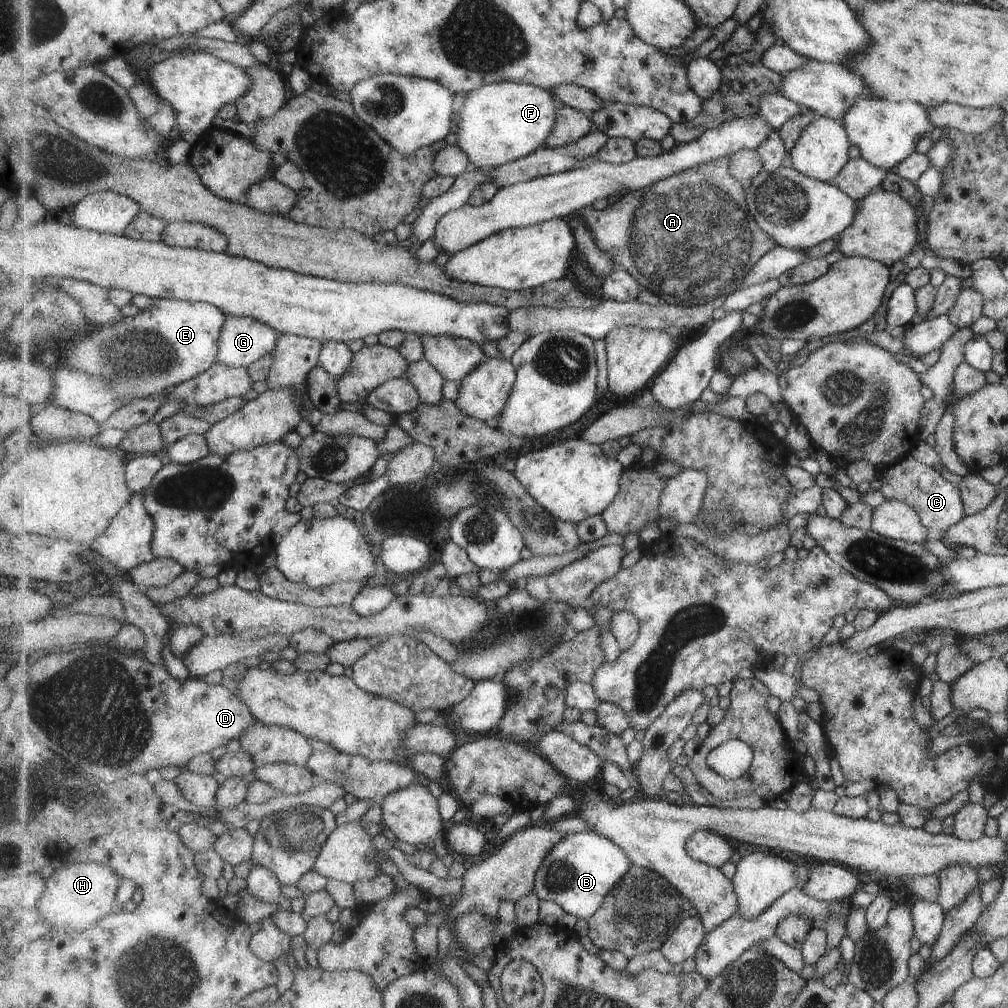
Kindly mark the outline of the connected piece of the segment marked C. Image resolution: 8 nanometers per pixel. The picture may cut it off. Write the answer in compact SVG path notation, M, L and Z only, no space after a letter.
M907 456L902 461L894 462L890 467L882 468L879 491L885 499L895 499L908 504L919 517L920 523L929 530L943 532L965 516L963 504L959 500L957 486L949 484L933 468L917 462Z

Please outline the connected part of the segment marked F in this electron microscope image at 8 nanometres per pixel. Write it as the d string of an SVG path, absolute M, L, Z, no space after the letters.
M499 81L488 85L480 86L477 90L471 91L466 97L464 97L458 104L456 110L457 116L457 130L456 136L458 137L458 146L461 147L469 156L470 162L473 166L481 167L484 169L494 169L505 165L508 162L516 161L517 159L523 158L532 152L535 152L538 148L546 146L547 137L553 133L554 128L558 122L558 108L555 108L557 104L558 96L554 94L553 89L547 89L545 87L538 87L529 83L518 83L513 81Z

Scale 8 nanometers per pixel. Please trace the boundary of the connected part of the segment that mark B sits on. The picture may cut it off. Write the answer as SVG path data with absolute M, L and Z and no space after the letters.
M594 830L568 834L543 861L534 892L541 901L556 902L566 913L579 919L591 918L601 908L605 896L623 880L633 865L627 851L605 835Z

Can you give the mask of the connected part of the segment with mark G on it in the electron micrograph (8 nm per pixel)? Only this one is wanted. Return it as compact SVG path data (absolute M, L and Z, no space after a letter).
M227 315L226 324L222 328L219 339L217 362L230 367L248 367L266 354L273 353L278 345L281 333L267 323L259 322L254 318L236 317Z

